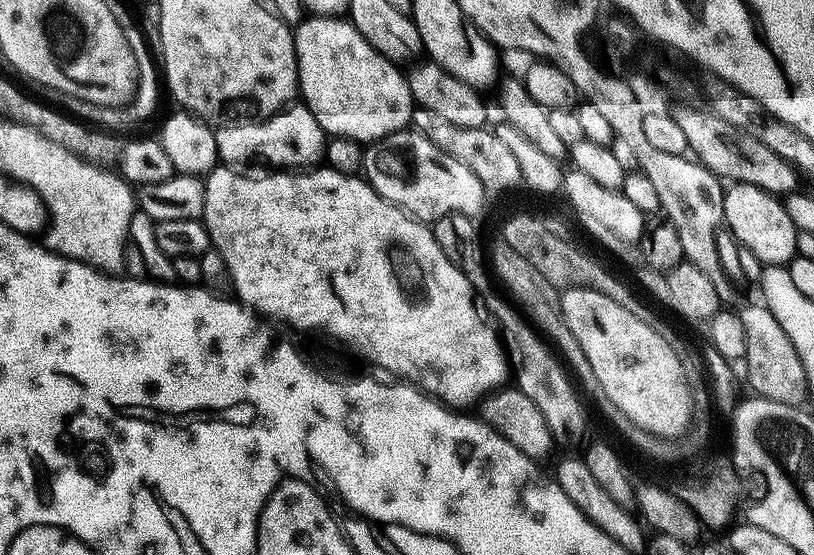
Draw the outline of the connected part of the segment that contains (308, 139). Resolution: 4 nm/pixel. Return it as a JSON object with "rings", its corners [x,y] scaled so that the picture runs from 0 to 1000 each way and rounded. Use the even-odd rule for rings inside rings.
{"rings":[[[372,191],[350,193],[339,207],[318,220],[275,220],[264,232],[264,240],[268,283],[280,299],[300,299],[295,295],[303,288],[326,288],[334,295],[329,299],[344,306],[373,306],[398,288],[398,229]]]}

